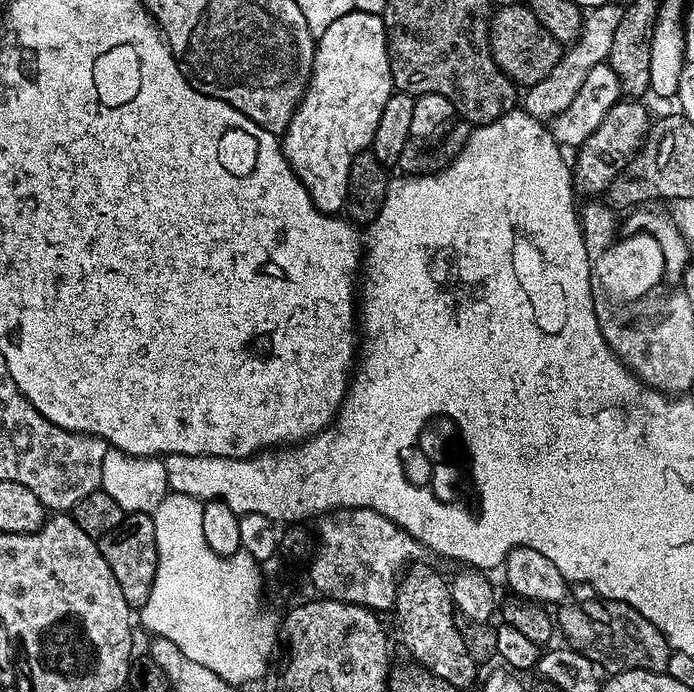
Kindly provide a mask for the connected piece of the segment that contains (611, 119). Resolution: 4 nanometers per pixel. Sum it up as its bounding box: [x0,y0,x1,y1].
[574,98,650,193]

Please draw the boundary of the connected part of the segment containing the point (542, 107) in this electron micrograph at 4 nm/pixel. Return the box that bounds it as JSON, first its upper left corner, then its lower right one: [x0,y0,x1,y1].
[522,2,623,121]

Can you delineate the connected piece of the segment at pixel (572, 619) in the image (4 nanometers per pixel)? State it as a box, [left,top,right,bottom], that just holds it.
[558,598,670,674]

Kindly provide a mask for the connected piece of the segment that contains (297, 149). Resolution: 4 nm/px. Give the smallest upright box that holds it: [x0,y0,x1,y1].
[282,10,393,214]

